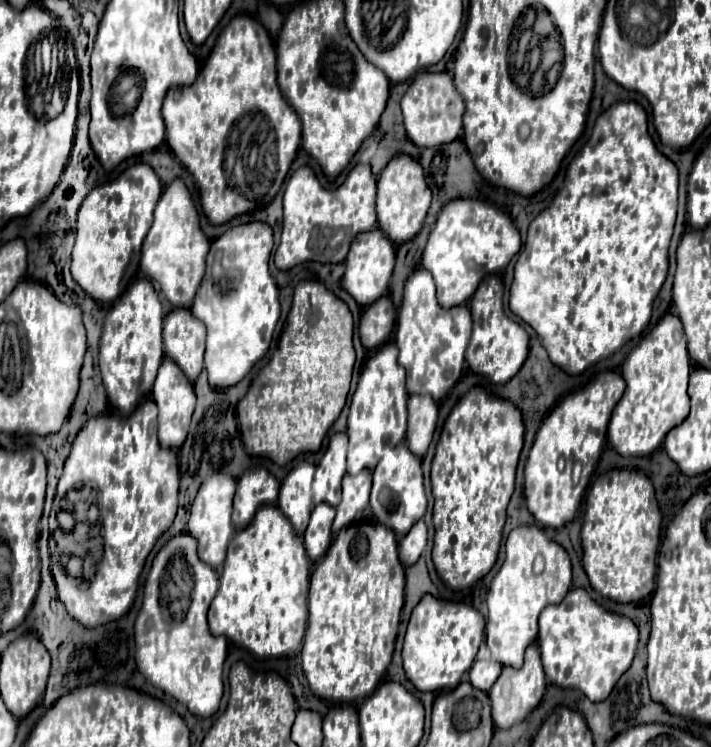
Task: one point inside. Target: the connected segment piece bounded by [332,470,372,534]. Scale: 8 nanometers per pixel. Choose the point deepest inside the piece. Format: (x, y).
(355, 489)

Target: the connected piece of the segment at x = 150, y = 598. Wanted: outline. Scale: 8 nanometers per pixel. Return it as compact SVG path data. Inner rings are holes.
M178 534L156 554L144 582L144 598L134 624L134 640L136 666L140 674L152 686L186 704L194 716L208 718L218 710L222 700L222 664L226 660L229 644L224 636L214 636L206 622L208 606L218 590L218 572L198 558L197 547L198 541L193 536ZM174 554L184 556L194 580L192 586L196 588L196 596L190 596L194 594L190 588L186 588L186 592L176 588L176 584L182 584L182 580L170 580L174 570L170 568L168 556Z

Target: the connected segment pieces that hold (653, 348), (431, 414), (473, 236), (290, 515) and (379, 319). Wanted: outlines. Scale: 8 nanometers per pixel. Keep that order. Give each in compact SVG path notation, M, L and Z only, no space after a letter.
M664 314L622 364L626 390L608 424L608 438L616 452L622 456L648 456L662 444L666 432L688 416L688 374L690 356L682 322L676 314Z
M410 396L408 398L408 430L406 444L416 456L424 456L438 420L438 404L430 396Z
M450 200L438 214L428 236L422 266L430 270L436 282L436 296L444 308L466 304L478 288L484 274L500 274L514 254L522 248L520 232L514 220L498 206L484 200Z
M300 462L282 482L278 508L292 522L294 530L302 534L306 530L310 512L312 512L312 478L316 466L310 462Z
M382 296L378 304L370 304L370 308L364 310L360 320L360 340L366 348L378 348L382 346L396 322L396 306L392 304L390 296Z

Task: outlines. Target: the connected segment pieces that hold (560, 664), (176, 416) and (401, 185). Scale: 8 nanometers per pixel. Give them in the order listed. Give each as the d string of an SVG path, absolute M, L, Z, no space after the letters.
M572 588L560 604L546 606L540 614L538 646L546 678L562 688L576 688L592 702L604 700L618 678L630 668L636 646L638 628L630 618L608 612L596 604L584 588Z
M164 356L162 364L160 364L160 370L158 370L158 376L156 376L156 382L152 388L152 398L158 404L158 438L160 438L160 444L168 446L168 448L182 446L182 442L186 440L186 434L188 434L190 416L194 412L196 396L194 396L194 388L190 384L190 380L186 380L184 372L168 356Z
M400 152L396 154L382 174L378 176L378 200L376 200L376 212L378 212L378 224L380 230L392 240L392 242L406 242L414 234L420 232L426 212L430 208L432 192L426 184L426 176L422 166L408 154Z

